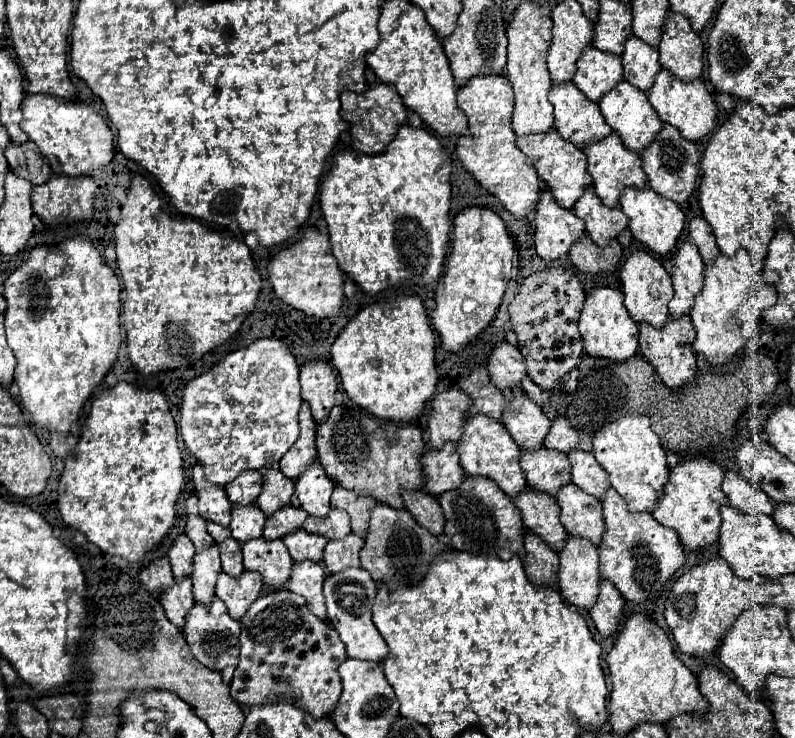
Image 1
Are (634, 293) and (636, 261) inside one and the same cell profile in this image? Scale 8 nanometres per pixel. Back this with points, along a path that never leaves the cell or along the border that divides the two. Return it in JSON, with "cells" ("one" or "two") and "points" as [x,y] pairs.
{"cells":"one","points":[[633,277]]}

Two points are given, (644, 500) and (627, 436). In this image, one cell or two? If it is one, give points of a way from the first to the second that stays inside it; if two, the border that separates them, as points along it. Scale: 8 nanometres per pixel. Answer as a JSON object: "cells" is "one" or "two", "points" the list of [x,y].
{"cells":"one","points":[[635,488]]}

